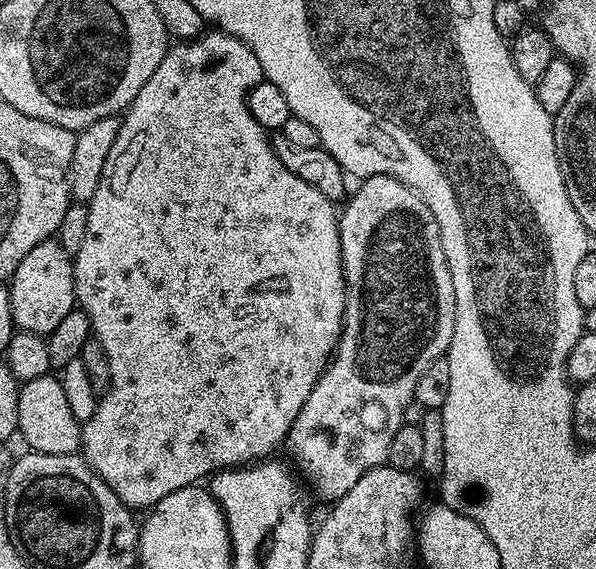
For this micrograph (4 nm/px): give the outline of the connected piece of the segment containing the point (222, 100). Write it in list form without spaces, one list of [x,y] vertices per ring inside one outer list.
[[[207,31],[202,37],[186,43],[175,43],[168,48],[165,59],[161,59],[157,71],[149,75],[149,83],[141,87],[141,91],[133,99],[133,103],[127,106],[122,114],[117,139],[113,142],[113,147],[109,150],[109,159],[105,159],[105,171],[101,171],[101,183],[97,183],[97,195],[87,205],[89,211],[89,228],[85,231],[85,239],[81,242],[81,251],[73,255],[75,266],[75,299],[78,308],[83,310],[84,315],[89,319],[91,332],[94,340],[105,347],[105,355],[109,359],[109,371],[111,372],[111,386],[107,392],[102,394],[99,399],[97,411],[93,413],[93,419],[82,422],[81,425],[81,456],[90,465],[95,474],[125,503],[127,508],[132,511],[150,510],[152,505],[156,505],[165,495],[173,495],[173,491],[181,491],[181,487],[193,485],[210,478],[212,475],[225,470],[242,467],[252,463],[258,463],[270,458],[271,453],[278,445],[282,446],[287,439],[287,432],[291,429],[292,423],[301,415],[301,407],[305,407],[305,399],[313,391],[313,387],[318,379],[326,371],[331,358],[335,356],[335,348],[339,346],[339,336],[343,334],[343,312],[347,306],[347,276],[343,273],[343,255],[341,253],[341,239],[339,238],[339,213],[336,206],[326,197],[317,191],[317,187],[309,187],[303,179],[298,179],[297,175],[289,171],[276,152],[273,151],[268,132],[261,127],[252,117],[247,107],[247,92],[257,83],[264,80],[263,68],[261,63],[257,63],[257,55],[245,47],[241,39],[222,31]]]

